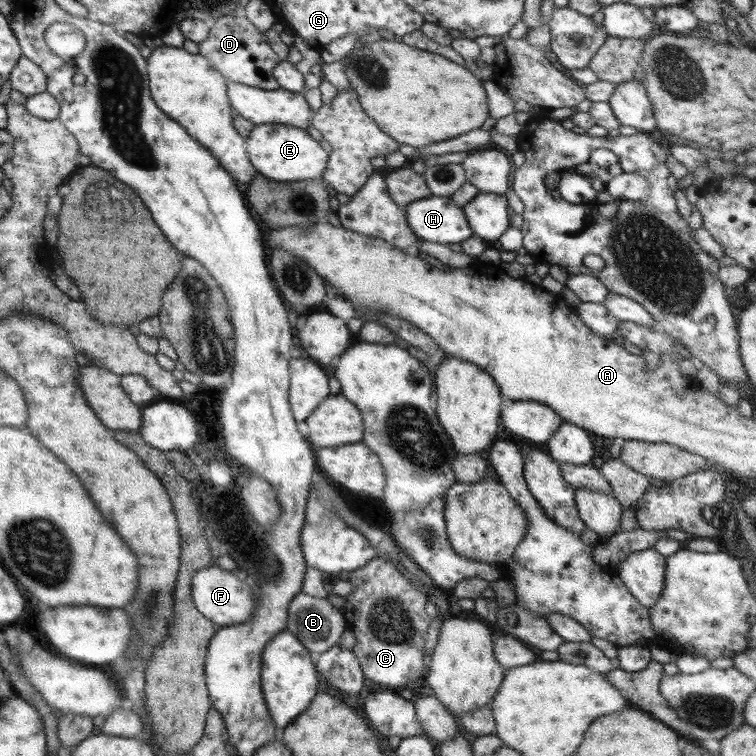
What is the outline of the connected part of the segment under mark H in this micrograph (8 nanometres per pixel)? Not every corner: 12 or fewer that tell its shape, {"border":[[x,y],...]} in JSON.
{"border":[[450,197],[422,198],[403,208],[417,238],[459,244],[472,236]]}

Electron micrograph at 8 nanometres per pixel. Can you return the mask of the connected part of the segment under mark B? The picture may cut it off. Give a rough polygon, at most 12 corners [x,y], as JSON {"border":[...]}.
{"border":[[299,592],[285,630],[315,656],[348,628],[326,597]]}

